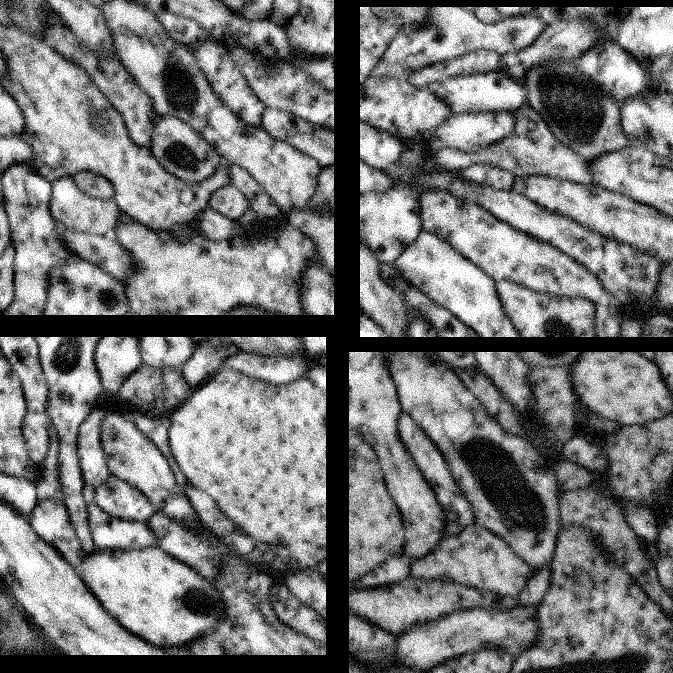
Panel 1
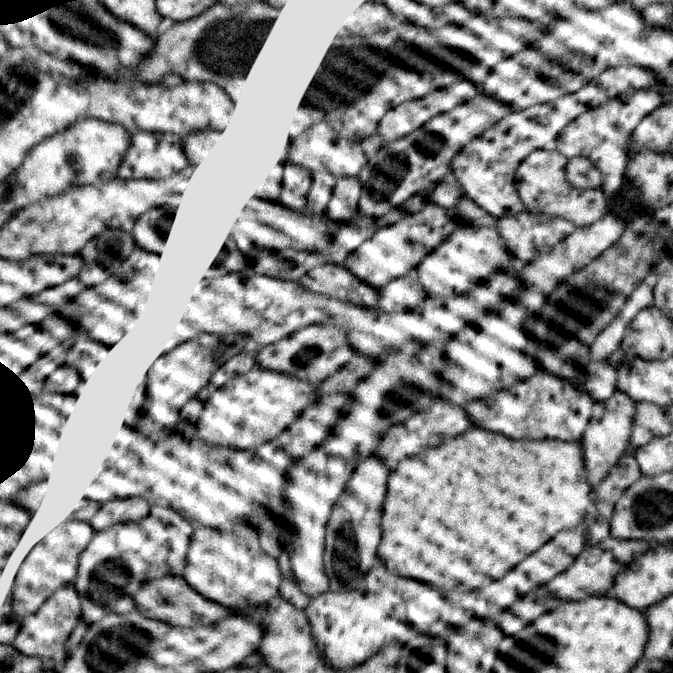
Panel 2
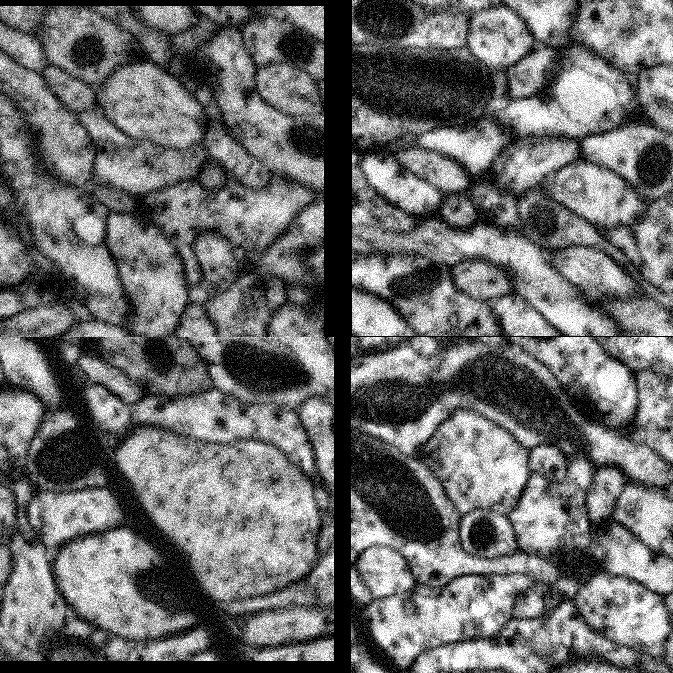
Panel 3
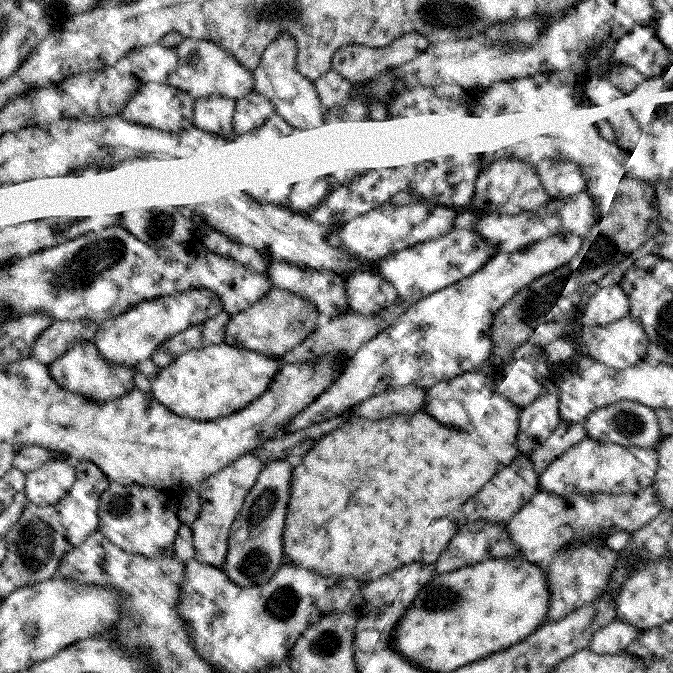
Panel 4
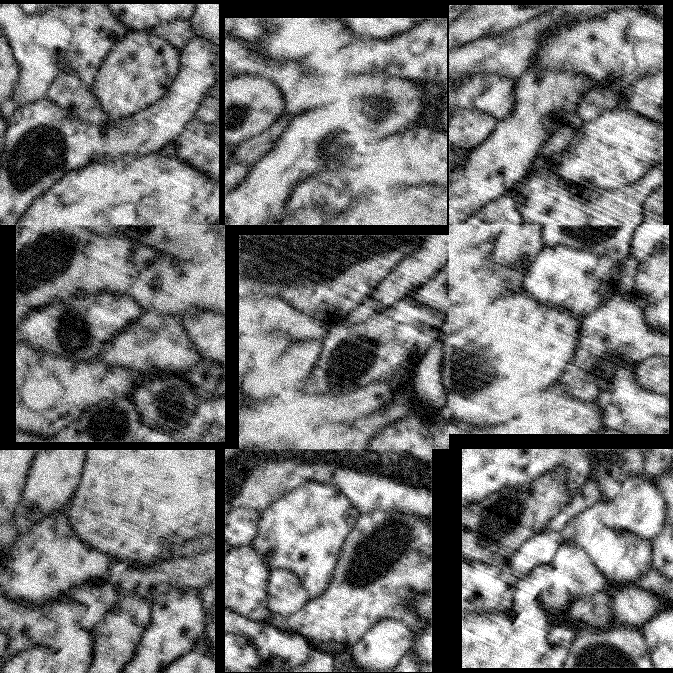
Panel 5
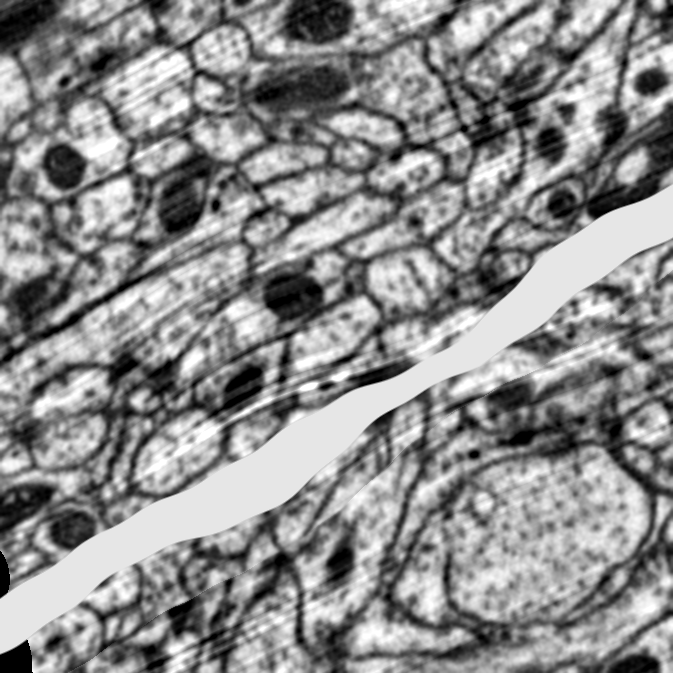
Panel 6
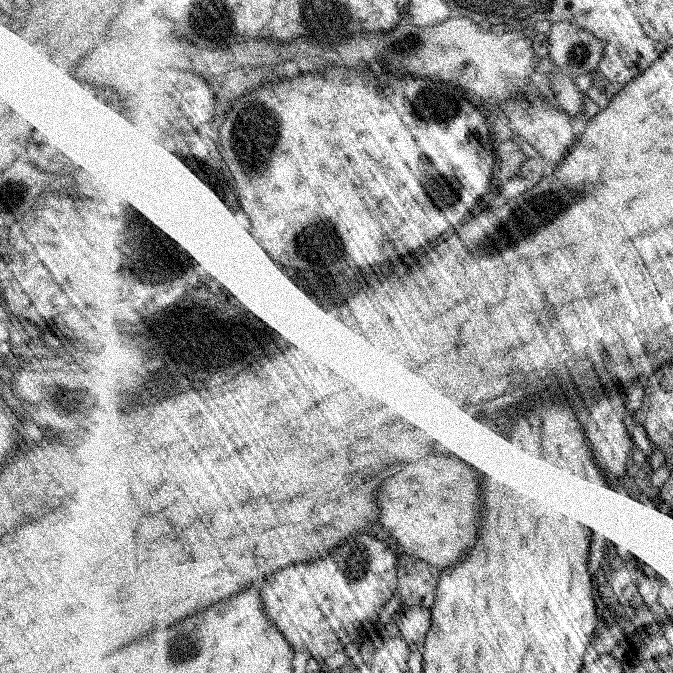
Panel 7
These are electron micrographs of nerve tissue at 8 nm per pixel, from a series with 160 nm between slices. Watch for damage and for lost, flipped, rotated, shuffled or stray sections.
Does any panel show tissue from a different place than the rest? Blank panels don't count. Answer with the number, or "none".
7

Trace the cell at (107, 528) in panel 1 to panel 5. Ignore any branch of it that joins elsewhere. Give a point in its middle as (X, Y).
(576, 281)

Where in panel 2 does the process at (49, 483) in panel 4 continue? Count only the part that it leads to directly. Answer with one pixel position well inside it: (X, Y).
(114, 513)

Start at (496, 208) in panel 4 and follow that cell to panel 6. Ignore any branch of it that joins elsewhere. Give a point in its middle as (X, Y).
(496, 168)

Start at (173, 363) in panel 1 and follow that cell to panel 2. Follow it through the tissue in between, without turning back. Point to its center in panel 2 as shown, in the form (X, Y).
(603, 445)

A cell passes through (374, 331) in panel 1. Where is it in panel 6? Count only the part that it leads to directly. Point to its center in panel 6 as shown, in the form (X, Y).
(421, 590)

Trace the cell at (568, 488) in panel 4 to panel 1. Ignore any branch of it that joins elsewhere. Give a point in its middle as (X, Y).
(115, 497)

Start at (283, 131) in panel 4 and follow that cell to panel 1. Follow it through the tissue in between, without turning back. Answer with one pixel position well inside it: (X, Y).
(497, 93)

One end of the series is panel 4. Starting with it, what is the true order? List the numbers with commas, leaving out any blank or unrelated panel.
4, 2, 5, 3, 6, 1

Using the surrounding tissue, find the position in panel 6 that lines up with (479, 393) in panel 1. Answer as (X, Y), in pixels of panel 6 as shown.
(325, 486)

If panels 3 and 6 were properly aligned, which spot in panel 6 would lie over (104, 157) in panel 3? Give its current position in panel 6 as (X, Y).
(270, 535)

